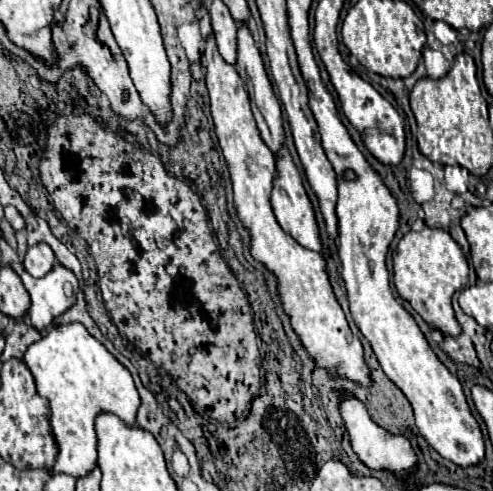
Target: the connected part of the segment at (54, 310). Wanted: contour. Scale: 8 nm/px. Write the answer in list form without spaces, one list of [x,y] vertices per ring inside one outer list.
[[[9,263],[21,277],[25,289],[31,295],[29,321],[37,331],[43,331],[53,323],[55,317],[63,315],[67,309],[75,305],[77,295],[77,279],[63,265],[55,263],[55,267],[41,279],[31,277],[19,263]]]

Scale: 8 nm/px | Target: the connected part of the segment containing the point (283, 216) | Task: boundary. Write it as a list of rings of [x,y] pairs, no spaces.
[[[281,145],[281,149],[275,153],[275,165],[277,165],[277,179],[273,181],[273,191],[271,191],[271,205],[275,211],[275,217],[281,225],[281,229],[285,233],[289,233],[299,245],[313,249],[313,251],[321,251],[321,239],[319,239],[319,229],[317,229],[317,221],[315,221],[315,211],[313,205],[303,189],[303,181],[301,175],[287,151],[285,145]]]

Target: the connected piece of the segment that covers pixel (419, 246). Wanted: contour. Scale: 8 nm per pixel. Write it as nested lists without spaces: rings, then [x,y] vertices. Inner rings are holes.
[[[425,227],[419,233],[409,231],[393,251],[393,283],[397,293],[411,303],[411,307],[425,319],[431,329],[439,329],[449,337],[461,335],[461,325],[455,319],[451,297],[455,291],[461,291],[467,285],[467,273],[469,267],[461,247],[443,229]]]

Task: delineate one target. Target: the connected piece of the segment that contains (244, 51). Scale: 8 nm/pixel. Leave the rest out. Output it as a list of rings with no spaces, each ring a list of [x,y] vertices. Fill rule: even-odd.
[[[239,25],[237,29],[237,63],[235,63],[241,79],[245,81],[245,87],[249,91],[249,99],[251,99],[251,109],[253,109],[253,115],[255,115],[255,121],[257,121],[257,127],[261,131],[261,137],[263,141],[267,143],[267,147],[275,153],[279,149],[279,145],[283,143],[283,121],[281,121],[281,105],[273,93],[273,87],[271,87],[271,81],[267,77],[267,71],[265,71],[265,65],[263,65],[263,59],[261,59],[261,53],[255,45],[255,37],[253,37],[253,31],[249,29],[249,25]]]

